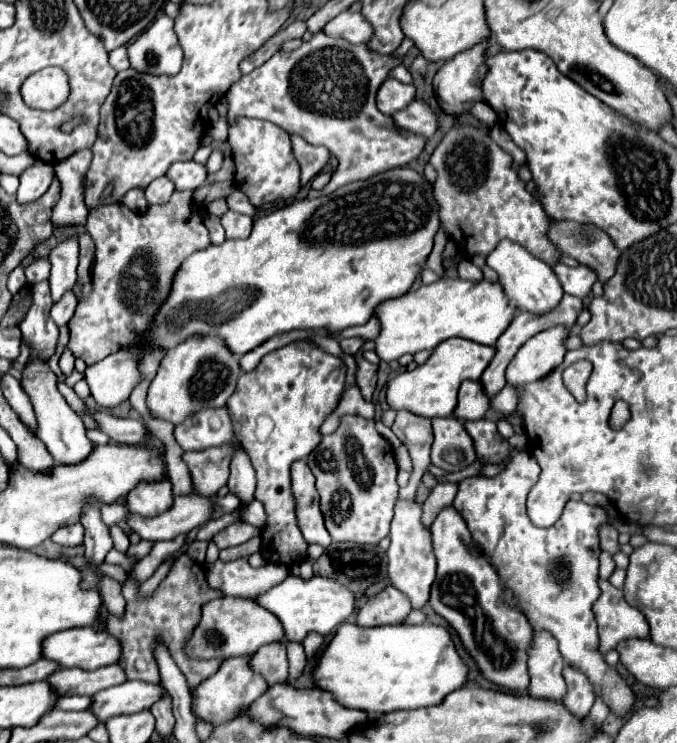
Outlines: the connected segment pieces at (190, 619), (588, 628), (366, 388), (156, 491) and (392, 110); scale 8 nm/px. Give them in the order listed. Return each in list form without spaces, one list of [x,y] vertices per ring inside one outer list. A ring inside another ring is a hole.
[[[182,554],[174,562],[172,570],[160,582],[160,586],[156,588],[156,592],[150,598],[136,596],[138,582],[134,582],[132,578],[124,584],[122,590],[124,590],[124,598],[128,604],[126,614],[122,620],[110,614],[108,616],[108,632],[120,640],[122,654],[120,654],[118,662],[120,662],[120,668],[126,670],[128,680],[144,680],[144,682],[156,682],[156,684],[160,682],[156,660],[152,656],[156,636],[162,636],[174,662],[178,664],[178,668],[182,670],[182,674],[186,676],[186,680],[192,688],[196,688],[200,684],[200,680],[212,676],[220,668],[220,660],[194,660],[194,658],[188,658],[182,650],[186,638],[192,634],[194,626],[200,620],[200,606],[206,604],[208,600],[220,596],[220,592],[208,588],[206,580],[204,580],[204,568],[198,566],[194,560],[190,560],[188,554]]]
[[[528,452],[516,454],[512,456],[508,468],[494,478],[488,478],[488,476],[464,478],[458,486],[458,494],[452,506],[460,512],[472,538],[478,542],[482,552],[494,564],[494,570],[502,578],[500,582],[514,594],[518,608],[526,614],[532,628],[536,632],[552,634],[558,640],[564,662],[584,672],[584,676],[588,676],[588,680],[594,686],[594,694],[608,704],[614,716],[624,718],[636,706],[638,698],[632,692],[632,688],[626,684],[626,680],[620,676],[620,672],[604,660],[604,654],[598,648],[600,638],[598,638],[596,618],[592,612],[594,602],[600,598],[600,586],[598,586],[598,556],[602,552],[600,550],[600,528],[608,524],[610,518],[600,506],[590,506],[582,500],[568,500],[560,520],[554,526],[550,528],[534,526],[526,514],[526,496],[530,488],[536,484],[538,474],[540,474],[540,466]]]
[[[360,352],[356,354],[356,360],[358,360],[356,384],[360,386],[364,400],[366,400],[366,402],[370,402],[370,400],[372,400],[372,386],[376,386],[376,370],[378,370],[378,366],[374,366],[374,364],[366,362],[366,360],[362,358],[362,354],[360,354]]]
[[[168,480],[144,482],[128,492],[126,508],[138,516],[156,516],[172,506],[172,486]]]
[[[386,78],[378,90],[376,104],[382,114],[396,114],[398,110],[406,108],[416,96],[416,88],[412,84],[402,84],[394,78]]]

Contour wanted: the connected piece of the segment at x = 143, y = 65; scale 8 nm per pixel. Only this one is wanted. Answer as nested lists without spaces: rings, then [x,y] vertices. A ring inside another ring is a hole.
[[[158,14],[126,48],[130,66],[138,72],[172,76],[182,66],[182,50],[172,30],[172,18],[164,14]]]

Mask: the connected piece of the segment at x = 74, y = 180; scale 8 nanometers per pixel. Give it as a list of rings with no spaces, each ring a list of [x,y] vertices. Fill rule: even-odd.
[[[80,150],[68,156],[68,160],[54,164],[54,174],[60,182],[60,200],[52,214],[54,226],[86,224],[88,206],[84,204],[84,176],[90,160],[92,150]]]

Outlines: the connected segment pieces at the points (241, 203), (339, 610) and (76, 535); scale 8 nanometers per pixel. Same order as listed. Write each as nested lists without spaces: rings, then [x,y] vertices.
[[[235,189],[226,199],[230,210],[253,217],[256,214],[256,208],[250,204],[247,196],[241,191]]]
[[[288,574],[284,578],[284,582],[258,594],[254,600],[260,606],[264,606],[266,610],[274,612],[274,616],[284,626],[286,640],[296,640],[296,642],[302,642],[306,638],[306,634],[312,630],[322,636],[330,634],[338,624],[342,624],[352,614],[354,604],[356,604],[354,594],[334,580],[320,578],[320,576],[312,576],[310,580],[304,580],[304,578],[292,576],[292,574]]]
[[[76,522],[72,526],[58,528],[52,534],[52,542],[60,544],[60,546],[66,546],[66,548],[76,548],[76,546],[82,544],[82,536],[84,536],[84,528],[82,528],[80,522]]]

